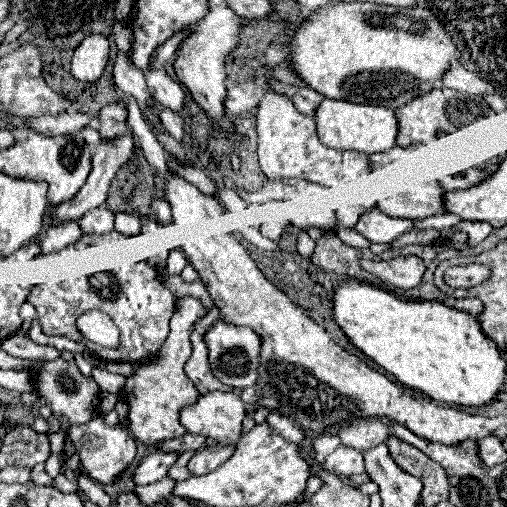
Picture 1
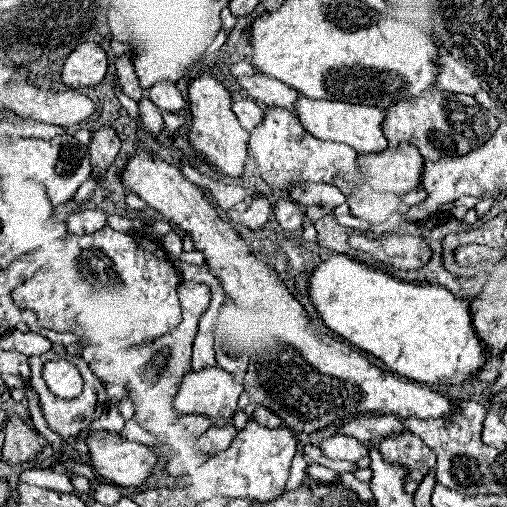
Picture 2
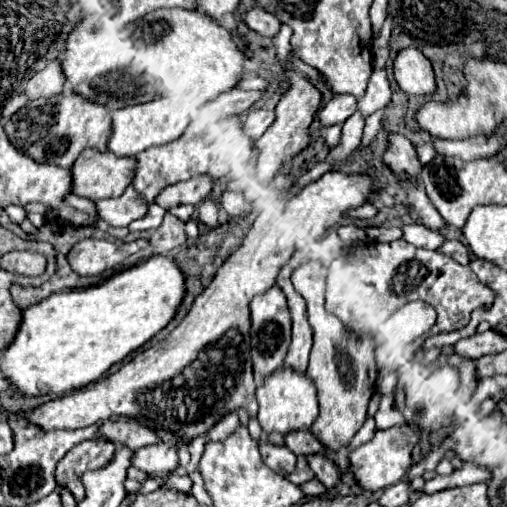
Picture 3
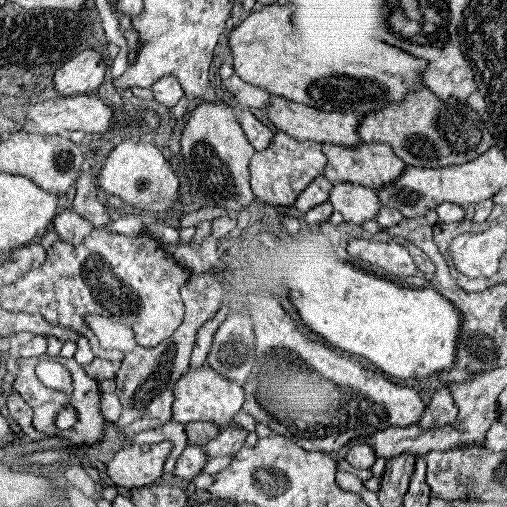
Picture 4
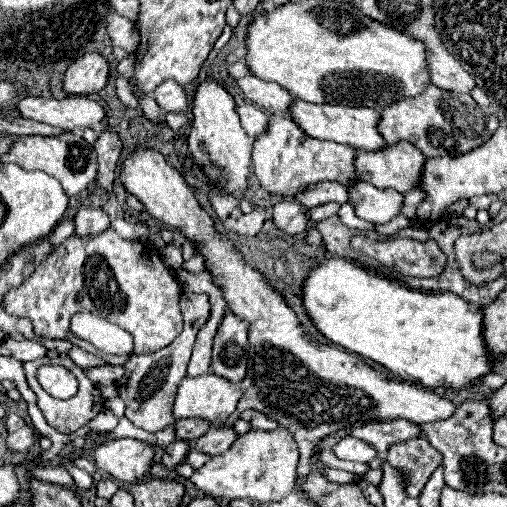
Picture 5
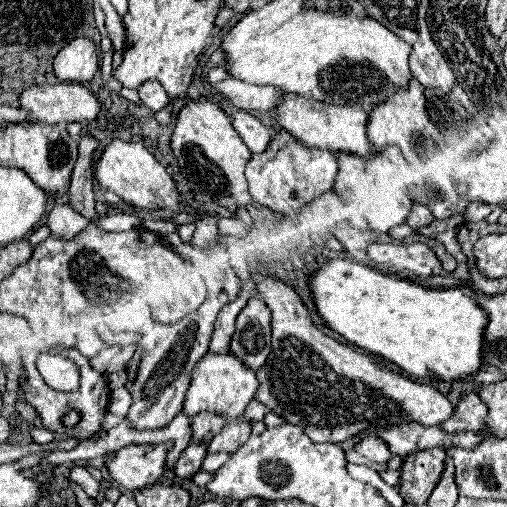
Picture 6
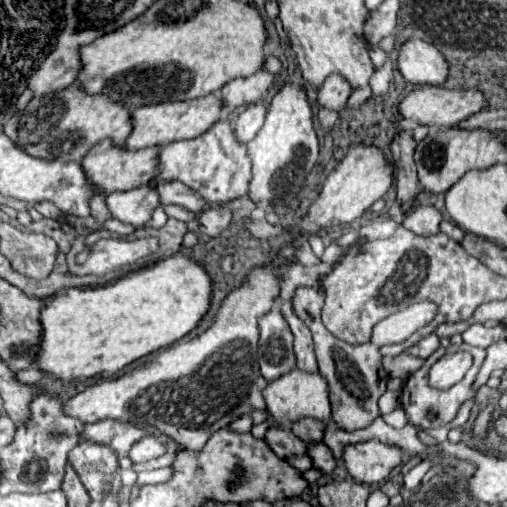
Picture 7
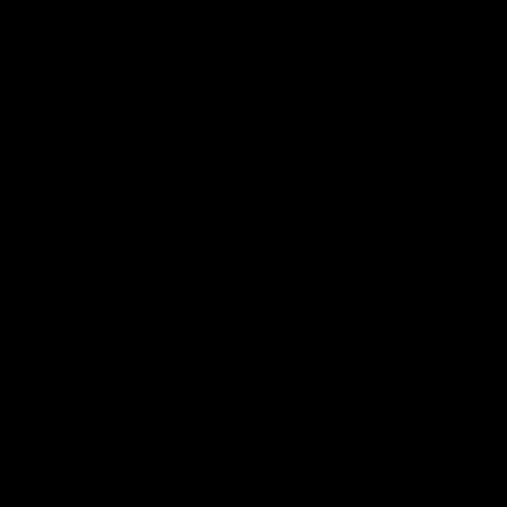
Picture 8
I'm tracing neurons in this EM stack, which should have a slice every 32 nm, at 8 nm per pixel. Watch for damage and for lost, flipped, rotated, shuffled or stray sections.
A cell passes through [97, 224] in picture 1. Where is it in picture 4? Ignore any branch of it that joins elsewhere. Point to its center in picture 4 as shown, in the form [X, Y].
[70, 226]

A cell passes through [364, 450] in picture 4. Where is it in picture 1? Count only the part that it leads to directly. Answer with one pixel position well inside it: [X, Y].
[348, 461]

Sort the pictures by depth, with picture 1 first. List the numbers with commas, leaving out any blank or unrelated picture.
1, 3, 2, 5, 7, 6, 4

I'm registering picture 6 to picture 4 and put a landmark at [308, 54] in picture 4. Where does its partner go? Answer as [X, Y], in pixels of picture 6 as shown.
[319, 37]

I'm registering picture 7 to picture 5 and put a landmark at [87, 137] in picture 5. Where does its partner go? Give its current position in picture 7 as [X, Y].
[421, 135]

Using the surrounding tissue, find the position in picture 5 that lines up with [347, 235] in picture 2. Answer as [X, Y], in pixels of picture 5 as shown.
[352, 238]

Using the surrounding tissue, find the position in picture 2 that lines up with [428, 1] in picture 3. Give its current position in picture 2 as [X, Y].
[70, 0]

